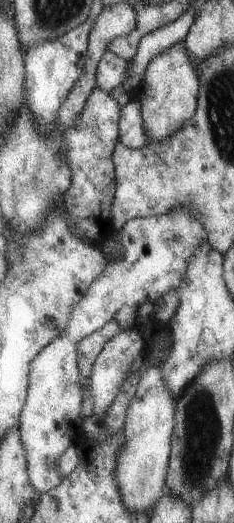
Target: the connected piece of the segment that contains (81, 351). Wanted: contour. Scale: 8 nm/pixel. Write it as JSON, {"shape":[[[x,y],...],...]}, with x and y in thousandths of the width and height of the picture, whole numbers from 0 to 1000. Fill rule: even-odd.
{"shape":[[[453,618],[325,658],[329,700],[355,732],[368,730],[376,717],[389,713],[389,698],[436,663],[444,663],[444,658],[521,631],[556,629],[513,629],[496,618]]]}

